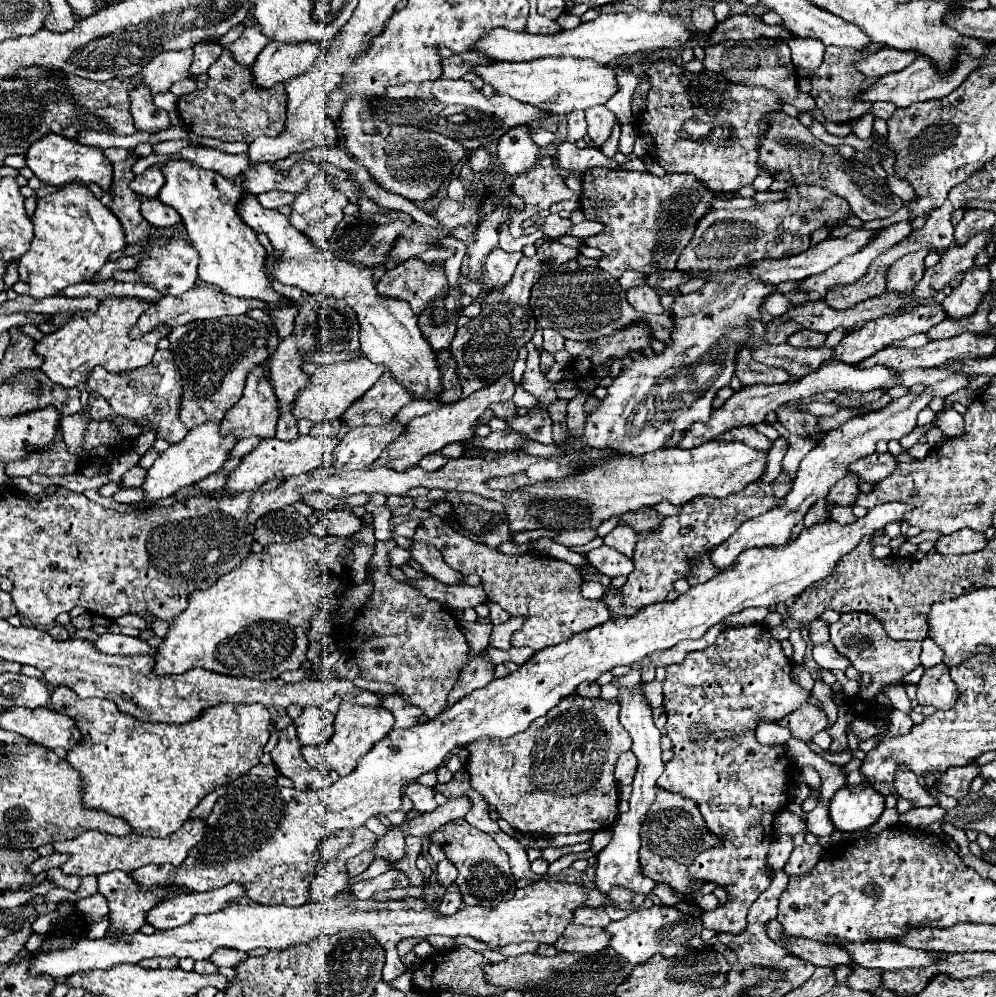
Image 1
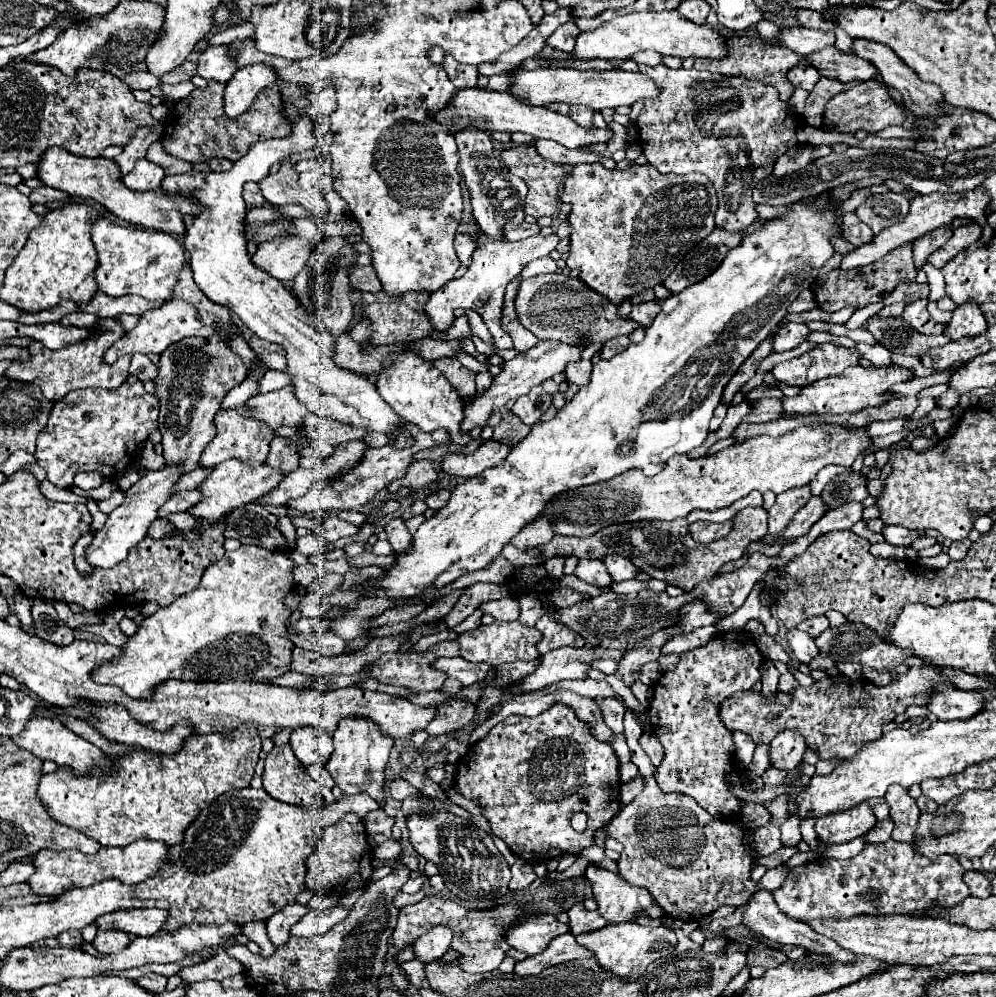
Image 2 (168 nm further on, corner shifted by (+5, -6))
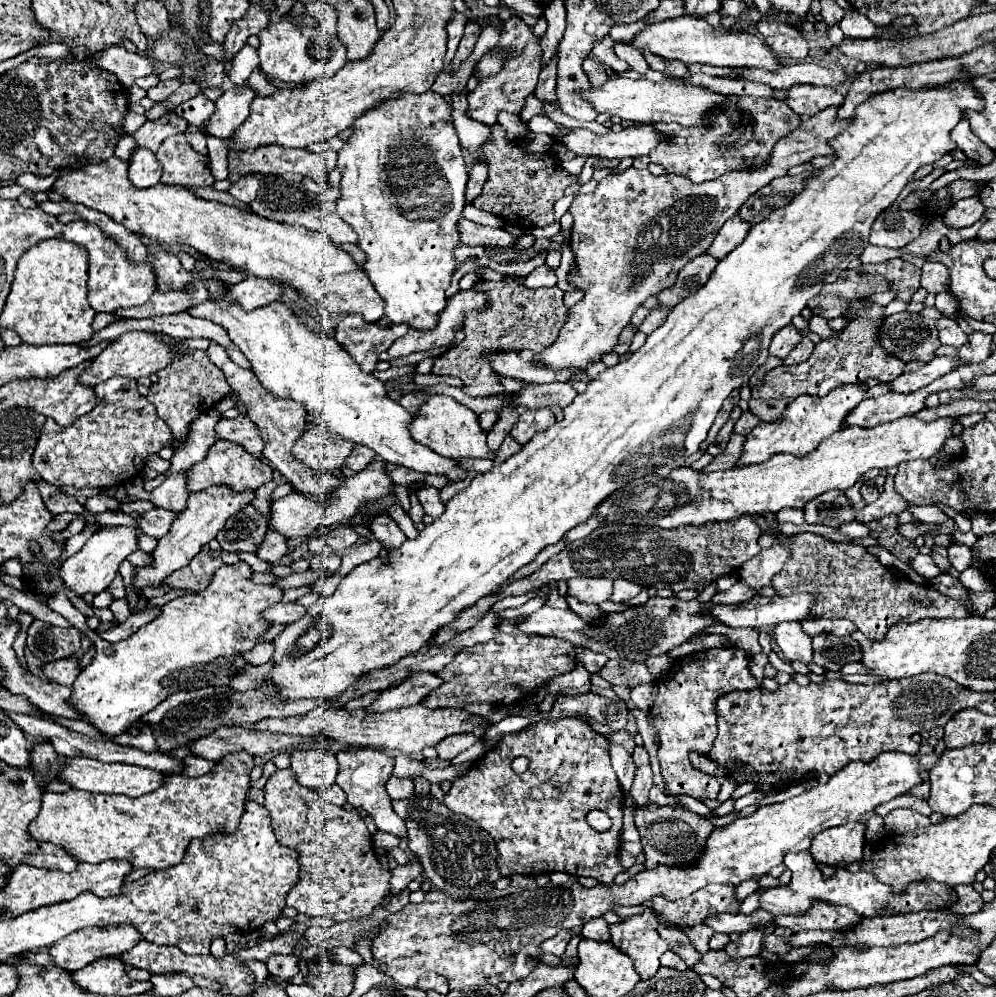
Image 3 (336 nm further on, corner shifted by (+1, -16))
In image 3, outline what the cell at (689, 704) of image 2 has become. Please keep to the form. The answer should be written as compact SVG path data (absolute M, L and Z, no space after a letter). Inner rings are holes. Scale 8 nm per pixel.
M710 648L704 652L684 656L666 674L658 678L658 696L650 710L650 720L660 738L658 760L662 768L662 778L666 782L666 790L672 796L688 794L696 800L710 800L718 796L722 782L702 772L700 768L694 768L690 762L690 752L698 752L700 756L708 758L716 740L718 696L724 696L734 690L758 688L756 678L748 670L748 662L750 656L742 648Z

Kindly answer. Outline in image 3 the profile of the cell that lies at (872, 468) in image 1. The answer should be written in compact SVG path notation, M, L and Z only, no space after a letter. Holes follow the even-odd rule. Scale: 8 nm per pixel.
M830 490L810 500L804 512L808 524L828 524L832 528L840 528L854 520L854 504L842 490Z

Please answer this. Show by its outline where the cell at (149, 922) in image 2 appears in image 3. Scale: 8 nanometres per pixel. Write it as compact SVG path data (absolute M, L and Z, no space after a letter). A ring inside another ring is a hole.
M118 924L118 926L106 926L106 928L82 928L66 938L62 938L58 944L54 944L48 950L48 954L54 958L54 962L60 968L64 968L68 972L76 972L100 956L120 956L122 952L128 952L130 948L134 948L140 940L144 940L144 936L132 924Z

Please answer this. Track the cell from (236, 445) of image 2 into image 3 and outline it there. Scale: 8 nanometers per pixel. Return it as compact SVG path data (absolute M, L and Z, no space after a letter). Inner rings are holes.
M218 440L206 454L206 458L198 464L194 464L190 468L190 476L188 476L188 488L190 492L198 492L204 490L212 484L226 484L230 488L234 488L236 492L242 490L256 490L260 488L264 482L272 480L272 470L268 464L264 464L260 458L252 456L250 452L246 452L242 446L238 446L236 442L228 442L228 440Z

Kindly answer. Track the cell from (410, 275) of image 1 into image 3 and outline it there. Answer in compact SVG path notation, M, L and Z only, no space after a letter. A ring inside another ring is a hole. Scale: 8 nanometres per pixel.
M348 314L336 326L336 340L346 348L362 372L374 372L378 356L410 330L408 324L392 324L386 318L370 324L362 314Z

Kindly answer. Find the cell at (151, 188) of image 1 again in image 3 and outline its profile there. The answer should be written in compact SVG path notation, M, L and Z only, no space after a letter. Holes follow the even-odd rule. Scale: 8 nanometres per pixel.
M138 148L130 158L130 182L136 188L152 188L160 184L162 166L158 164L156 156L150 154L146 148Z

